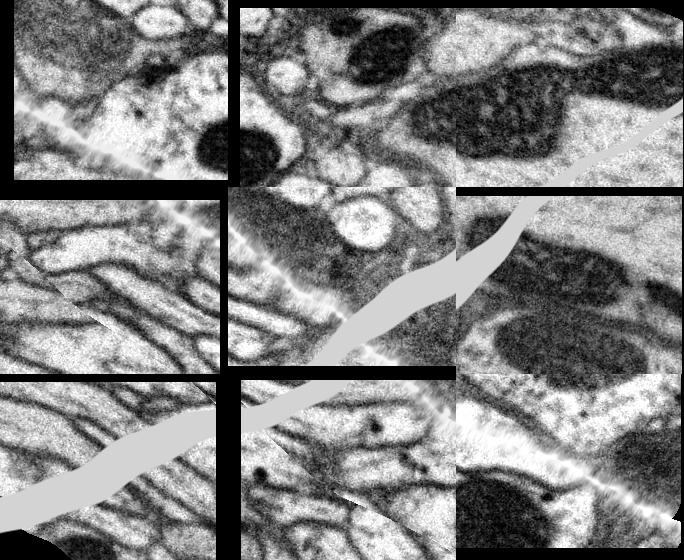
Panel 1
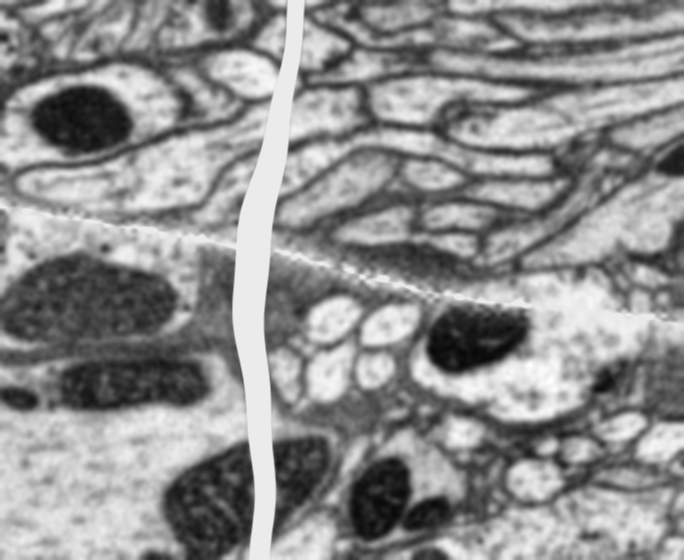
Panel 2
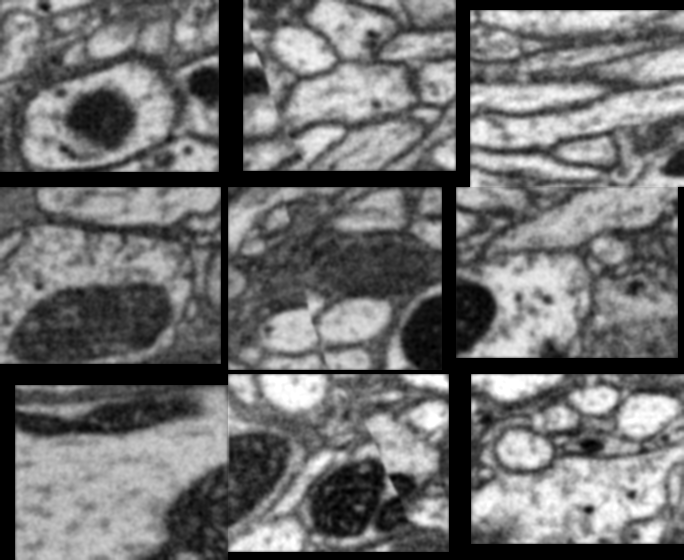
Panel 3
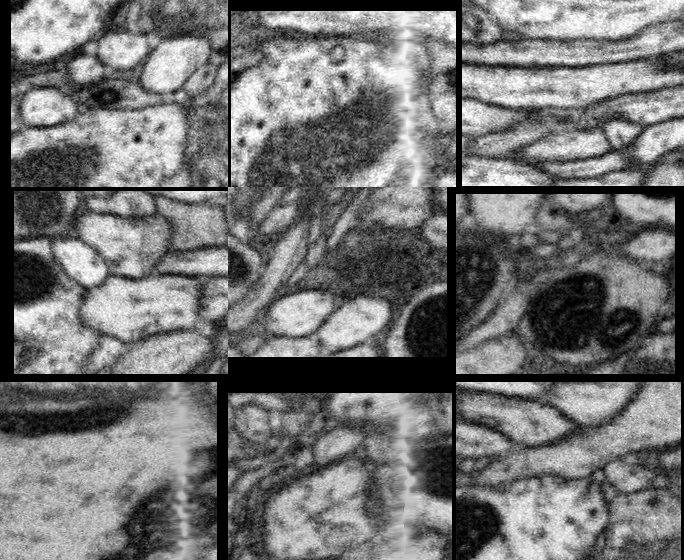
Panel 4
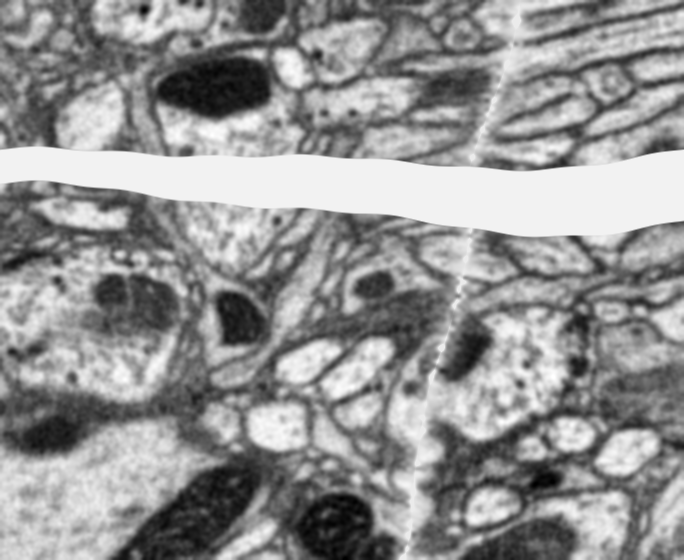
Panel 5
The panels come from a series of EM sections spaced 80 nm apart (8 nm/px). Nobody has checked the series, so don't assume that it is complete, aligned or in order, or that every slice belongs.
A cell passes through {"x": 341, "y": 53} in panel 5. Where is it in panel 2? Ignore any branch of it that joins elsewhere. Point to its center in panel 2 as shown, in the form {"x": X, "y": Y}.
{"x": 311, "y": 48}

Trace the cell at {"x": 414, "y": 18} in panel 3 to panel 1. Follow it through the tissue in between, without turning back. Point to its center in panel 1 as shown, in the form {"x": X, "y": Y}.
{"x": 194, "y": 541}

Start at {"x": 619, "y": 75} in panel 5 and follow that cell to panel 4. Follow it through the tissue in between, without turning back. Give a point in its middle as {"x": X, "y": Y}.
{"x": 620, "y": 132}

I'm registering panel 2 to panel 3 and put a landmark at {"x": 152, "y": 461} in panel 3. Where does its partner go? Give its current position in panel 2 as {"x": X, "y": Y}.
{"x": 136, "y": 445}

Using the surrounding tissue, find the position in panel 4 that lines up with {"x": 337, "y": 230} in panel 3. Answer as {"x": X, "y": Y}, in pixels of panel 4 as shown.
{"x": 343, "y": 230}

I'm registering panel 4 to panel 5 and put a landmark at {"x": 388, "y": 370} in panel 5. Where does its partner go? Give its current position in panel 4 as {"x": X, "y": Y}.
{"x": 379, "y": 334}

